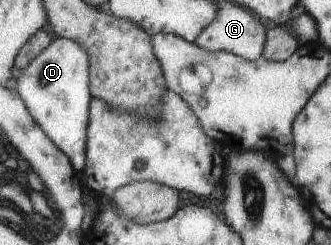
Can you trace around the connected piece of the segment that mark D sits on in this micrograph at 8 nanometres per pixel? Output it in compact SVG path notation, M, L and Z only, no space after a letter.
M55 36L22 72L17 80L17 93L22 97L32 118L70 159L79 174L84 170L89 104L89 54L78 41Z

